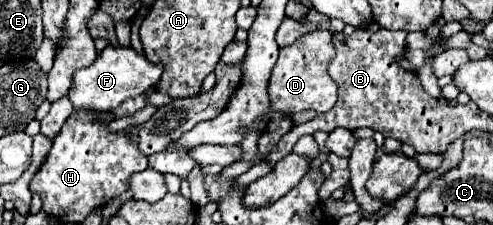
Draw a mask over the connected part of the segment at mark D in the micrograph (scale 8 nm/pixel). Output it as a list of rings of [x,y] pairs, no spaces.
[[[312,31],[296,39],[290,47],[282,47],[278,61],[270,73],[268,79],[268,97],[270,97],[270,109],[264,113],[262,119],[256,119],[250,127],[242,129],[242,143],[238,145],[242,149],[240,161],[252,161],[258,155],[258,135],[262,127],[270,121],[272,113],[298,113],[314,109],[317,114],[327,113],[336,103],[336,83],[328,77],[326,65],[332,59],[332,45],[330,45],[332,33],[330,31]]]

